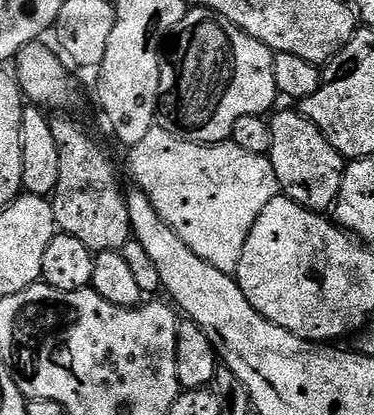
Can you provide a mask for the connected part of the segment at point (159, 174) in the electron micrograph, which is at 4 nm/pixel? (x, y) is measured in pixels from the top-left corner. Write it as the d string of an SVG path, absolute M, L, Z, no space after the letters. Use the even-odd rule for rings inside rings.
M155 125L128 152L129 171L136 190L142 191L155 213L175 233L191 253L215 265L215 269L236 272L243 245L263 209L278 198L281 186L268 155L247 153L231 141L192 143L183 141L160 125Z

